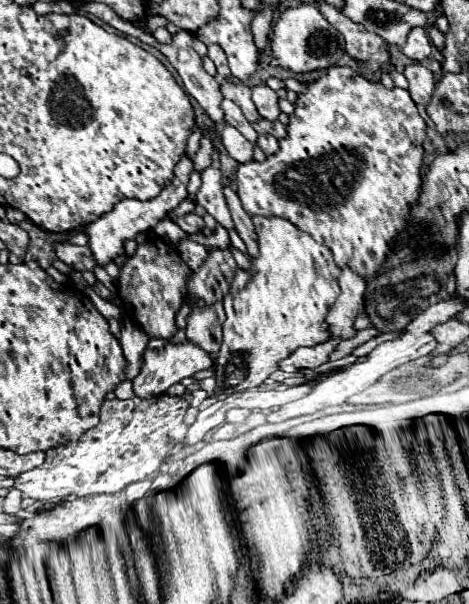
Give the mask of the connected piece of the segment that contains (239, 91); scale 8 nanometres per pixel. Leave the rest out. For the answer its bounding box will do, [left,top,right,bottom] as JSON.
[221,81,259,123]

